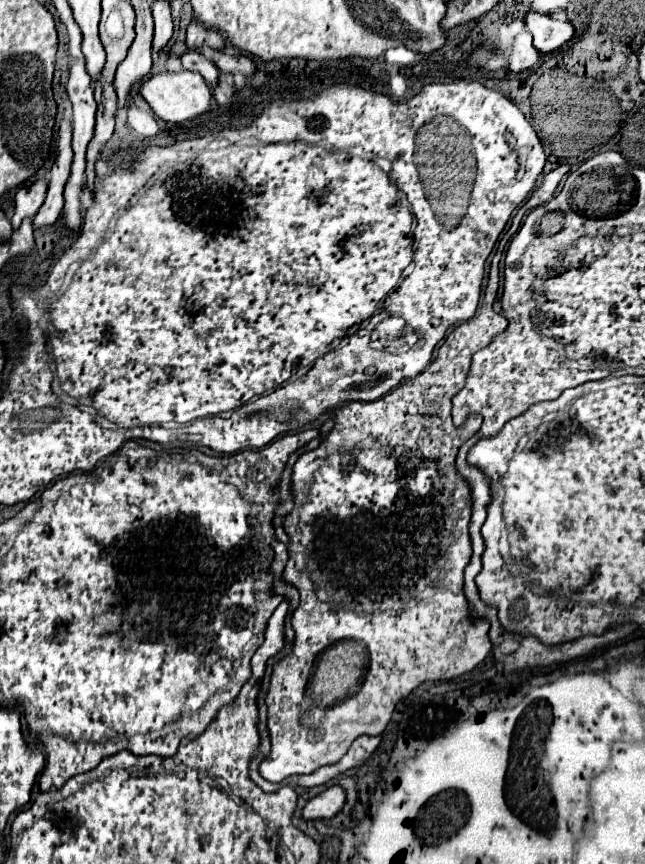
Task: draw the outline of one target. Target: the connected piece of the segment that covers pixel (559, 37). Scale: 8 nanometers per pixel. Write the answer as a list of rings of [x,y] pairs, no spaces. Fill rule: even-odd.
[[[526,13],[524,23],[526,23],[528,31],[532,33],[532,43],[542,53],[558,51],[574,37],[574,29],[572,29],[572,25],[568,21],[550,19],[548,15]]]

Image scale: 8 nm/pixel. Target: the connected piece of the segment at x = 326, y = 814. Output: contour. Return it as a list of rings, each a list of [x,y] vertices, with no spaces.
[[[328,787],[320,795],[312,797],[304,807],[302,807],[302,817],[304,819],[330,819],[334,817],[342,807],[344,807],[346,795],[340,787]]]

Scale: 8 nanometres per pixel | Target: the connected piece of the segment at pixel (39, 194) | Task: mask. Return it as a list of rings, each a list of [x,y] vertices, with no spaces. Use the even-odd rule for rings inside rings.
[[[38,177],[36,181],[32,181],[32,185],[24,185],[24,189],[16,189],[14,195],[14,217],[12,217],[12,227],[16,229],[24,217],[34,217],[40,209],[40,205],[44,203],[44,195],[46,195],[46,179]]]

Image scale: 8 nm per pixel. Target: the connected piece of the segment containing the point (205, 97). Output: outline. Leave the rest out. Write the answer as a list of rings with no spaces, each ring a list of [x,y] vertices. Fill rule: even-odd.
[[[180,71],[180,73],[156,73],[146,77],[138,85],[138,93],[146,99],[146,103],[152,107],[152,111],[170,123],[184,123],[188,119],[198,117],[200,113],[206,113],[210,109],[210,97],[212,91],[206,85],[206,81],[192,71]]]

